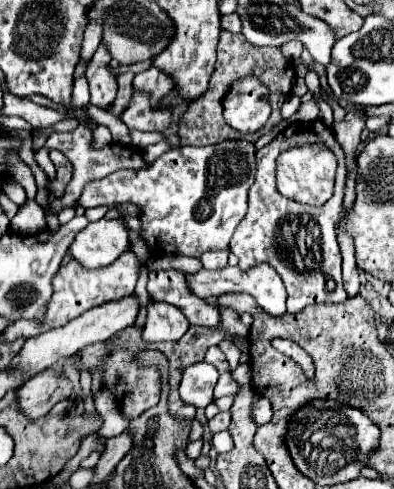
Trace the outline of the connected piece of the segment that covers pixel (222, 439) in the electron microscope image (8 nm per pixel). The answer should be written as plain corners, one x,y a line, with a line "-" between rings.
222,431
222,433
216,433
214,435
214,447
218,453
226,453
232,449
232,437
228,431

